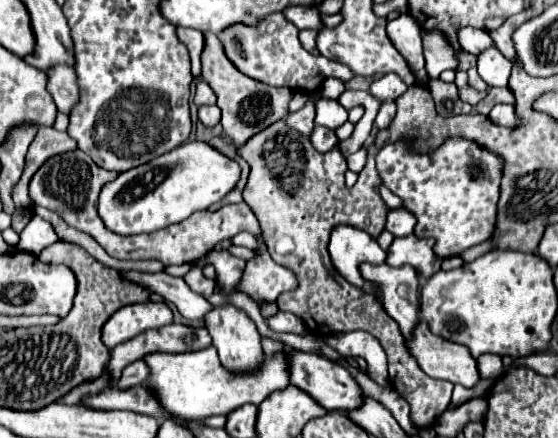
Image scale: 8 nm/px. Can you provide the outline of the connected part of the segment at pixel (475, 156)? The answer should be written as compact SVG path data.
M457 136L445 138L439 148L421 154L413 150L411 138L401 138L379 150L377 170L383 184L397 194L403 206L417 218L415 234L437 240L437 256L457 256L493 236L503 172L501 158L497 158L495 152Z

